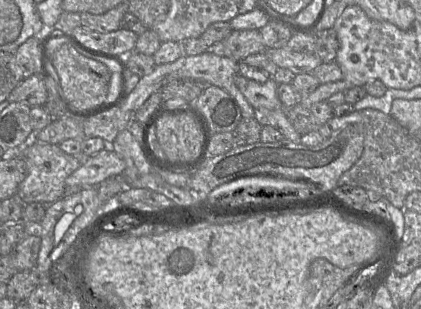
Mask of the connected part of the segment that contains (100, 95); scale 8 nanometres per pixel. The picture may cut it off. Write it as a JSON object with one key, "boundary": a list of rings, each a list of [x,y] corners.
{"boundary":[[[71,44],[53,47],[48,54],[49,62],[61,83],[62,93],[67,104],[77,111],[90,111],[97,108],[108,96],[109,71],[95,58],[78,52]]]}

